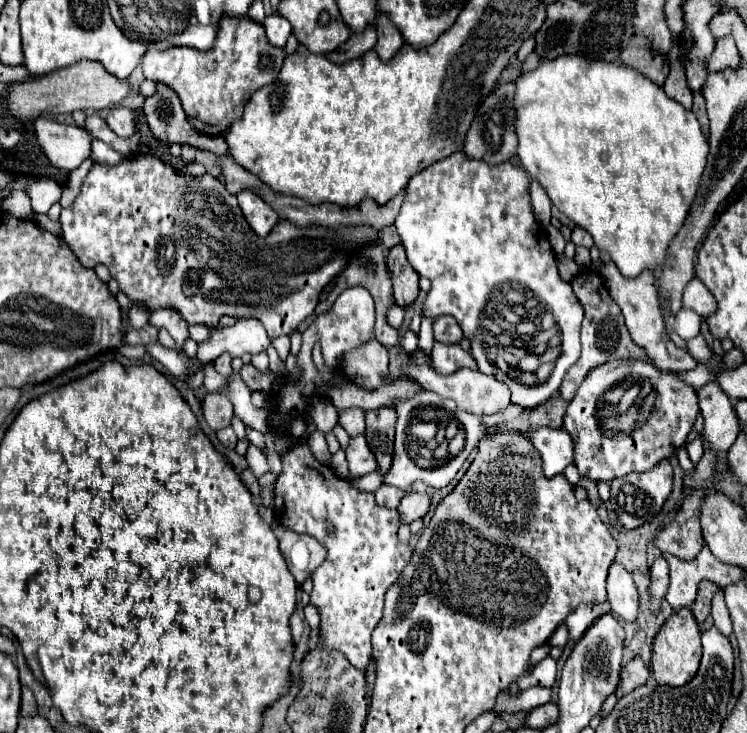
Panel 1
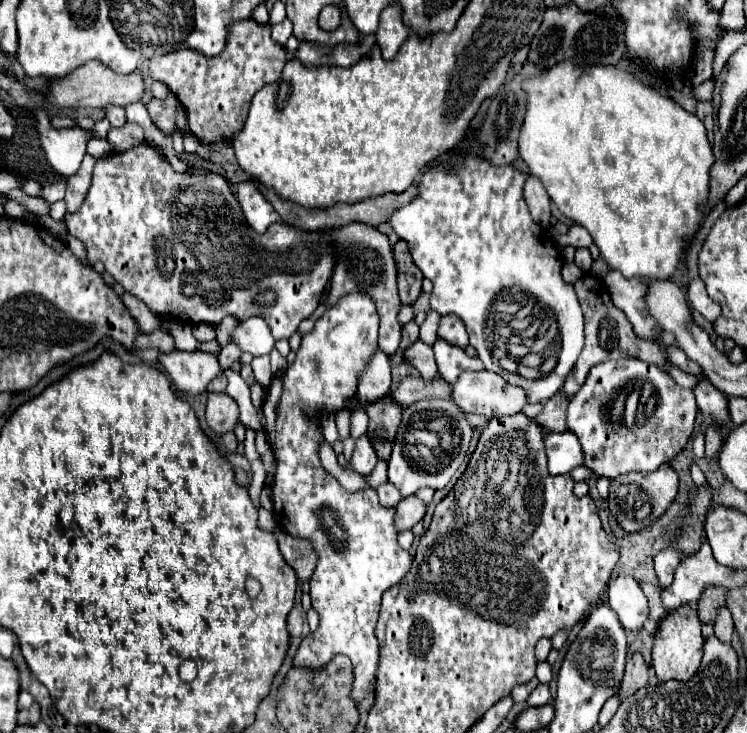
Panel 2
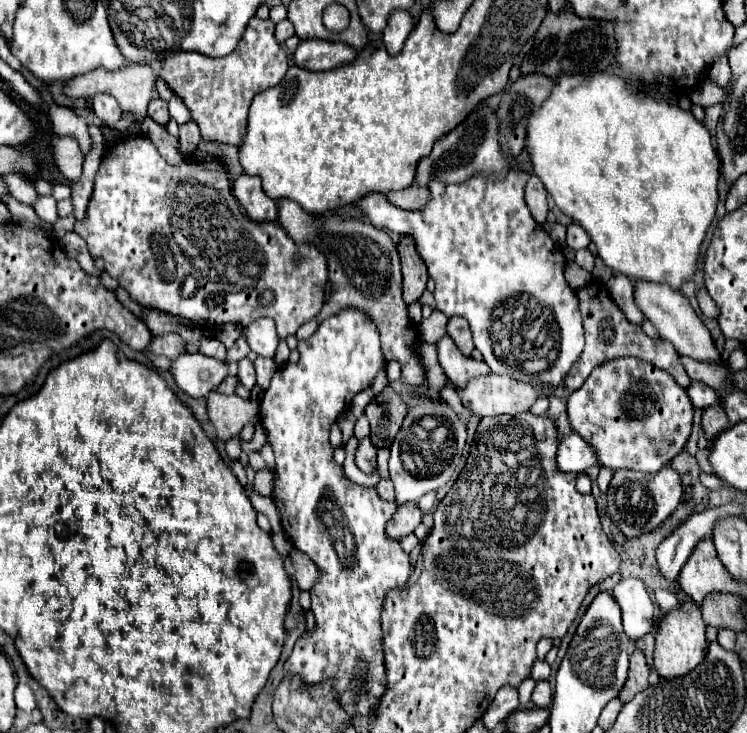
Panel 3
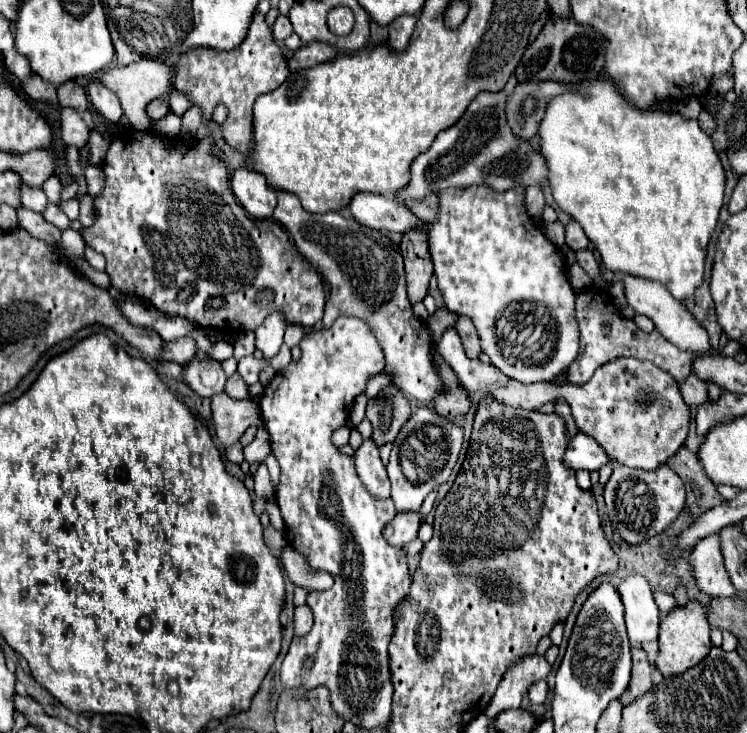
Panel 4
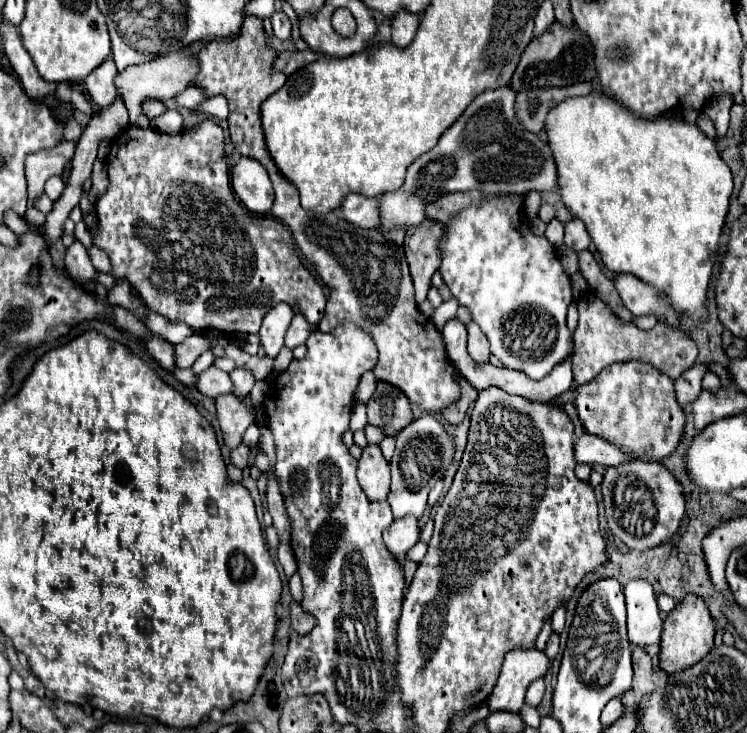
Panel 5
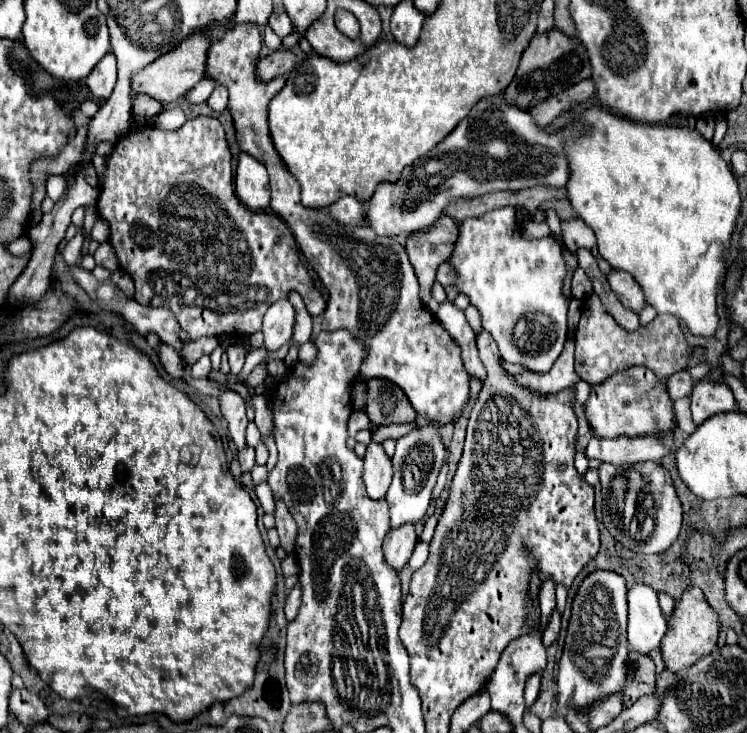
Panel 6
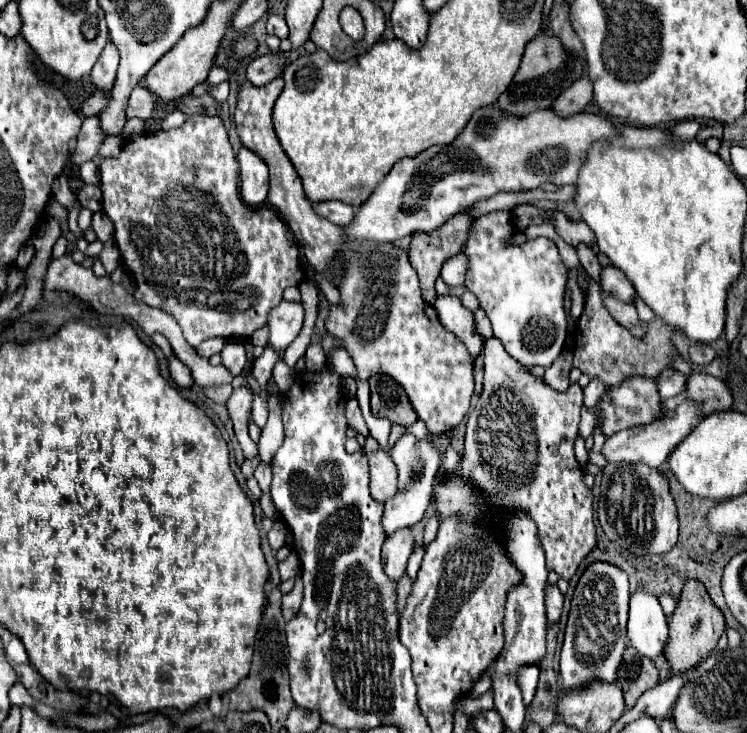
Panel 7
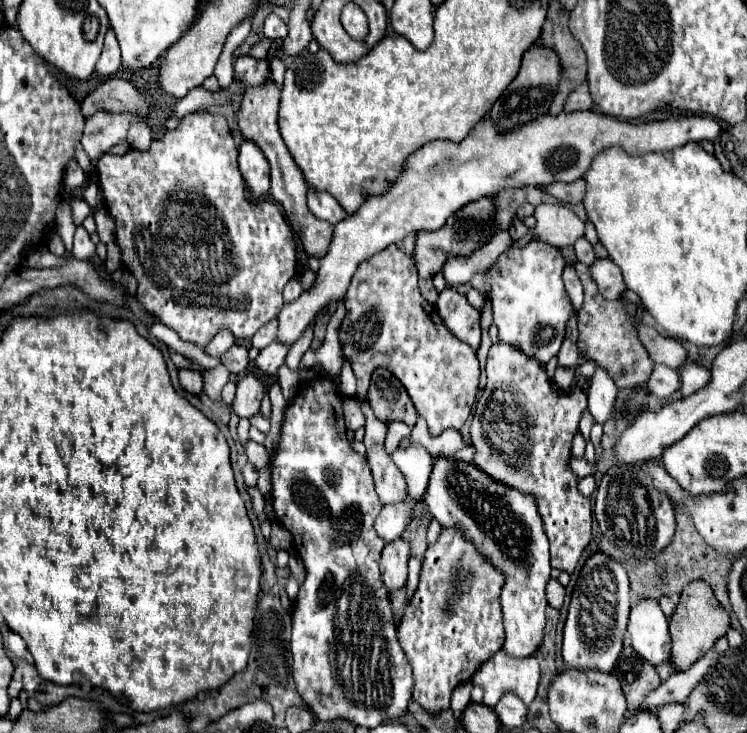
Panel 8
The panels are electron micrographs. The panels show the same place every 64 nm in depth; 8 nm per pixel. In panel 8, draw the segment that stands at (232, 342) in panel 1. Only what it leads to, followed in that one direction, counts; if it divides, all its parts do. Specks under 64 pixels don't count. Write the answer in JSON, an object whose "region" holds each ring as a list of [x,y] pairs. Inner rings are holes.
{"region":[[[560,112],[558,116],[540,116],[508,134],[498,134],[490,116],[484,116],[462,142],[428,142],[408,158],[406,172],[384,196],[370,196],[356,214],[334,226],[330,248],[320,258],[314,284],[298,300],[284,304],[278,314],[278,340],[284,344],[296,342],[322,308],[342,302],[360,262],[380,248],[404,240],[410,232],[442,228],[448,216],[468,202],[494,196],[508,186],[574,182],[588,172],[594,156],[610,146],[620,146],[626,154],[668,152],[686,142],[716,142],[720,134],[720,124],[702,114],[666,114],[654,120],[626,122],[596,112]]]}

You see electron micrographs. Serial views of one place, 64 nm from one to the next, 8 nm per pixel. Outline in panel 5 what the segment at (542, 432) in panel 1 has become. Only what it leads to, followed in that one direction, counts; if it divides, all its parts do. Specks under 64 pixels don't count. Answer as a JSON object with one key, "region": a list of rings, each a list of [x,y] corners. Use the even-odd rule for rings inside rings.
{"region":[[[582,434],[574,444],[574,456],[580,464],[602,464],[602,466],[620,466],[624,462],[632,462],[636,456],[628,456],[628,452],[620,452],[620,448],[612,448],[606,440],[600,440],[592,434]]]}

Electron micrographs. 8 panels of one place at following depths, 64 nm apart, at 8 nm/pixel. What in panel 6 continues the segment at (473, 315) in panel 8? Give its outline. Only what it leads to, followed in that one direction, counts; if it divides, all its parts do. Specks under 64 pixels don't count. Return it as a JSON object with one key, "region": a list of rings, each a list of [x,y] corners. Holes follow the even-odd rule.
{"region":[[[446,300],[446,302],[440,304],[436,318],[442,322],[442,326],[448,330],[448,334],[460,344],[464,366],[466,366],[468,374],[484,380],[486,378],[486,370],[484,370],[484,366],[482,366],[480,358],[478,358],[476,336],[474,336],[474,330],[470,328],[470,324],[466,320],[464,310],[456,308],[454,302]]]}

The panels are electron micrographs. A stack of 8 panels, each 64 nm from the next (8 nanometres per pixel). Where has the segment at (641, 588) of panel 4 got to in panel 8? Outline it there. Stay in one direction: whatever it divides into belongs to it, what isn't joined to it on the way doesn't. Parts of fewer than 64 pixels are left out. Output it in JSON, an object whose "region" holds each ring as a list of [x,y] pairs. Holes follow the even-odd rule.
{"region":[[[640,600],[632,606],[628,636],[632,648],[652,666],[670,662],[668,620],[656,600]]]}

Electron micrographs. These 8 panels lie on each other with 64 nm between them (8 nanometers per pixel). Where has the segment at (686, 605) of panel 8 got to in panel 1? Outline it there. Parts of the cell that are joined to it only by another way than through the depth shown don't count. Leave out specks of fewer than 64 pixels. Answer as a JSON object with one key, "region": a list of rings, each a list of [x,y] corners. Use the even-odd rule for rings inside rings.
{"region":[[[690,608],[676,610],[660,628],[660,632],[654,638],[652,648],[652,672],[658,684],[670,684],[670,686],[682,686],[688,680],[694,678],[698,672],[702,658],[702,644],[700,644],[700,628],[696,624],[696,618],[692,616]]]}

